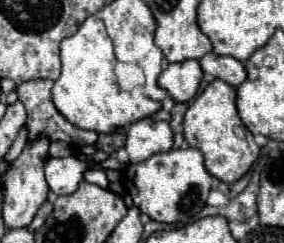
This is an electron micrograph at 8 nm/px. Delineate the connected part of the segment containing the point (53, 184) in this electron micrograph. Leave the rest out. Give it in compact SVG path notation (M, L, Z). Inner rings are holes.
M76 156L50 158L44 166L48 188L56 194L76 192L84 170L86 170L86 164L80 162Z

